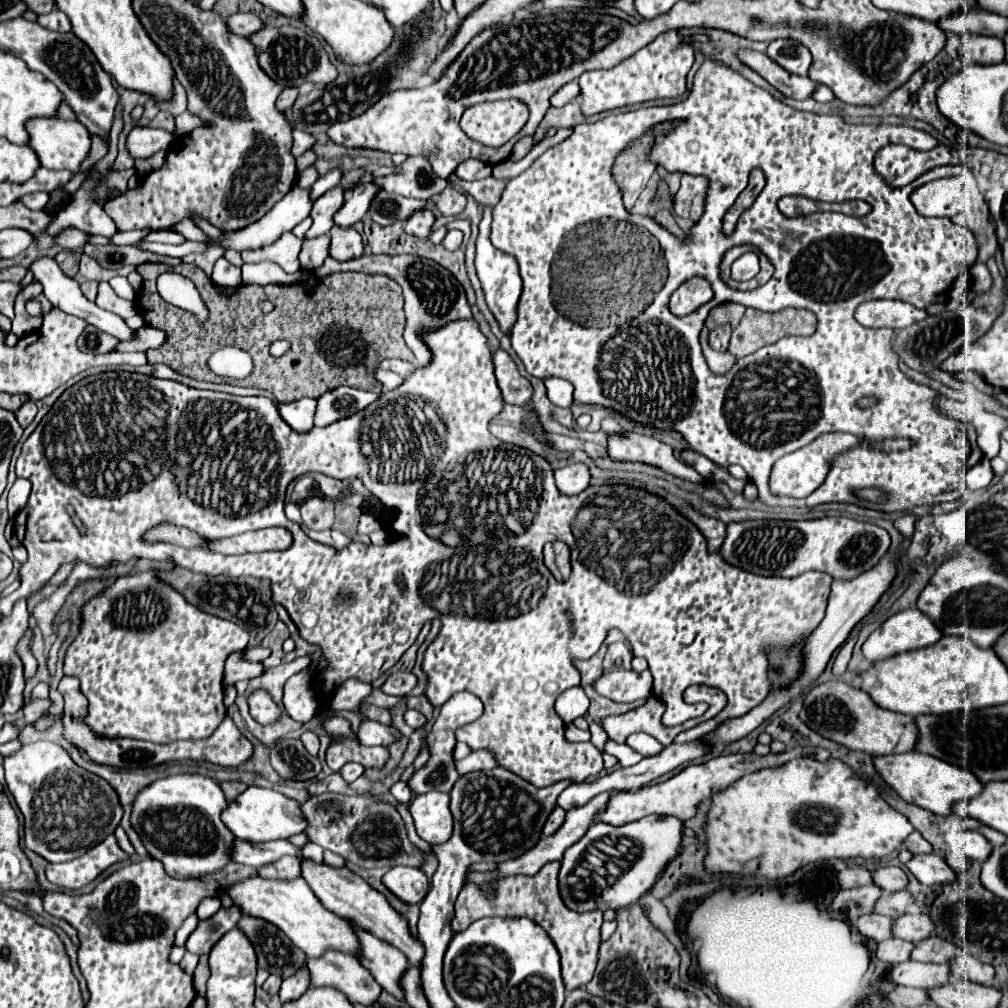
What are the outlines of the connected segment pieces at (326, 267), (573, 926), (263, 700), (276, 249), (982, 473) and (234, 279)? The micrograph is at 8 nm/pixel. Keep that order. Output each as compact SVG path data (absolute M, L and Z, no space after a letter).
M364 254L360 258L348 260L348 262L338 262L332 256L326 258L322 268L316 270L318 278L336 274L336 272L364 272L364 274L384 274L398 282L404 290L404 310L406 310L406 330L404 330L404 340L408 348L416 356L416 364L424 368L428 360L432 360L432 352L428 352L428 344L420 340L420 332L424 328L442 328L444 324L450 324L452 320L468 320L472 318L470 306L466 304L466 294L460 286L460 282L440 264L434 260L426 260L420 256L374 256L374 254Z
M548 862L536 876L506 876L496 882L496 898L486 900L474 884L464 884L462 892L456 900L456 916L452 920L452 930L462 932L474 920L492 918L492 916L526 916L532 922L540 924L552 942L556 944L562 960L562 980L566 990L576 990L586 986L596 970L598 962L598 948L600 948L600 926L602 926L602 912L572 912L560 898L558 892L558 870L560 862Z
M268 690L250 692L248 704L251 716L262 725L272 724L282 716L282 709L272 700L272 694Z
M292 232L282 234L274 244L266 246L264 250L254 250L254 252L242 252L244 262L274 262L278 264L286 274L294 274L300 270L298 262L298 252L300 252L302 240L296 238Z
M982 458L974 468L968 470L966 484L968 484L970 490L980 490L980 488L988 488L990 482L992 482L992 478L994 478L994 472L992 472L990 460Z
M220 258L214 266L214 272L212 272L212 280L220 286L236 286L236 284L242 284L242 278L240 278L240 268L232 266L228 260Z

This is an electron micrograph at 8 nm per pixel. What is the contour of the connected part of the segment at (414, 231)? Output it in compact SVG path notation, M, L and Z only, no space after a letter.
M422 208L422 212L412 214L404 222L404 232L408 232L410 236L416 236L416 238L428 238L432 226L434 226L434 214L432 214L432 210L430 208Z

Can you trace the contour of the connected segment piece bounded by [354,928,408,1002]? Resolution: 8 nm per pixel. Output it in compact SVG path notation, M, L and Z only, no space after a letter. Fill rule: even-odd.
M360 928L354 930L360 934L358 936L362 946L360 964L370 970L370 974L376 978L382 990L396 996L396 1000L404 1002L404 990L400 990L400 976L404 976L404 972L408 970L406 956L388 942L382 942Z

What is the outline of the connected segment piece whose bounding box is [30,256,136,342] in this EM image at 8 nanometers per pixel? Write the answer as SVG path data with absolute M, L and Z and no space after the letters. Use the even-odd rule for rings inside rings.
M38 256L38 258L30 264L30 272L34 274L34 280L38 280L38 282L44 286L44 296L52 302L52 306L60 308L60 310L66 312L66 314L72 314L72 316L78 316L78 318L86 320L88 324L100 328L102 332L112 334L112 336L118 338L120 342L130 342L130 340L134 340L136 332L134 332L120 316L116 316L116 314L112 314L112 312L106 312L106 310L98 308L96 302L86 300L84 294L80 292L78 282L76 282L74 278L68 278L66 274L62 274L62 270L60 270L58 264L54 262L54 258L50 258L50 256Z

